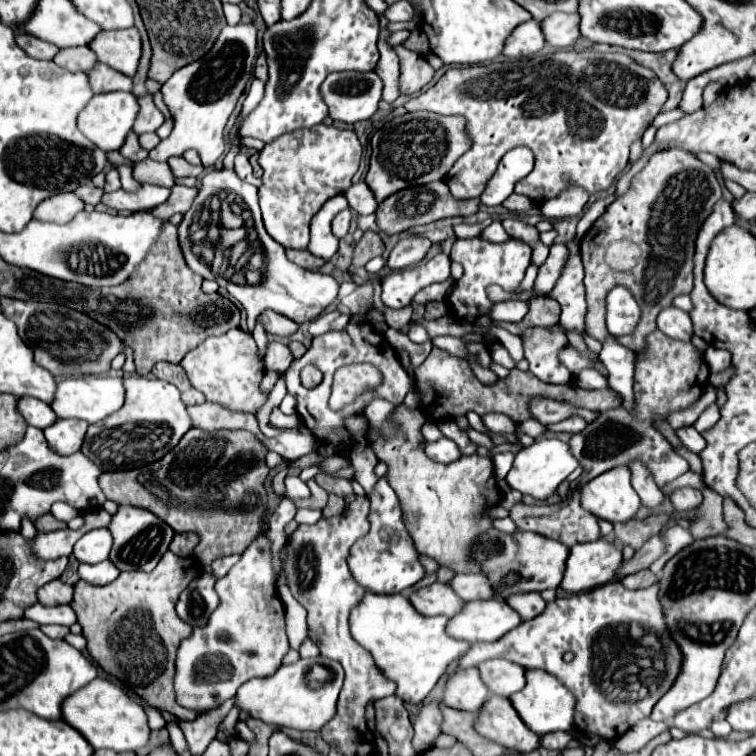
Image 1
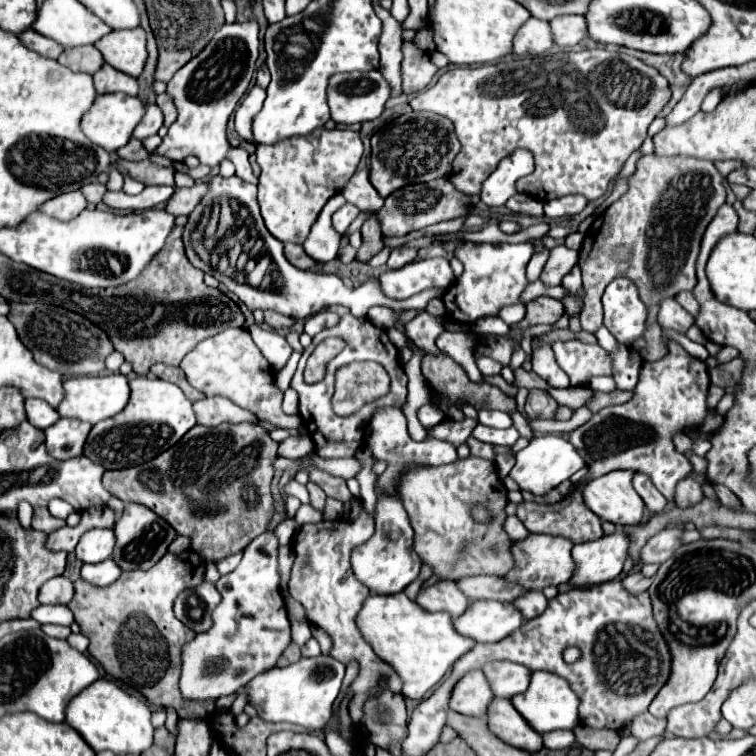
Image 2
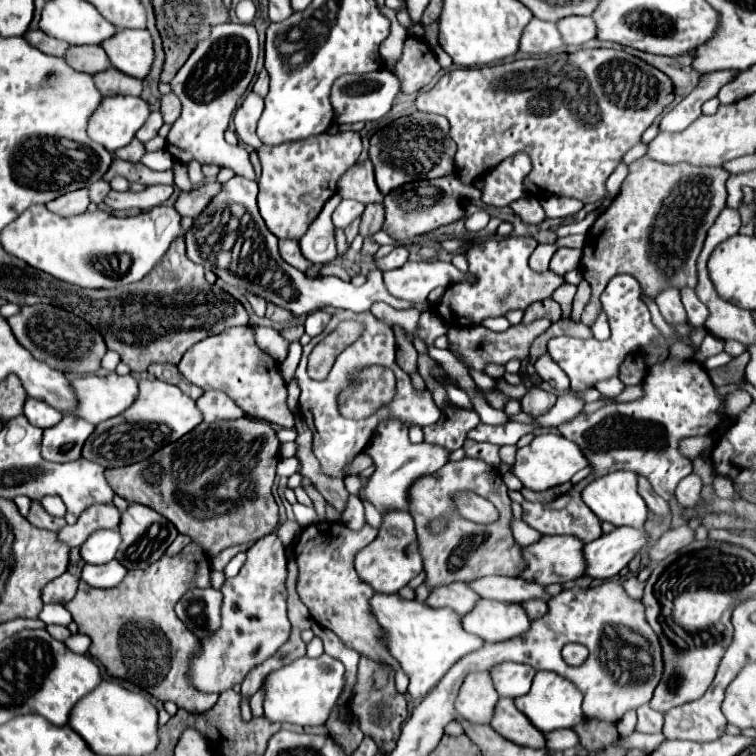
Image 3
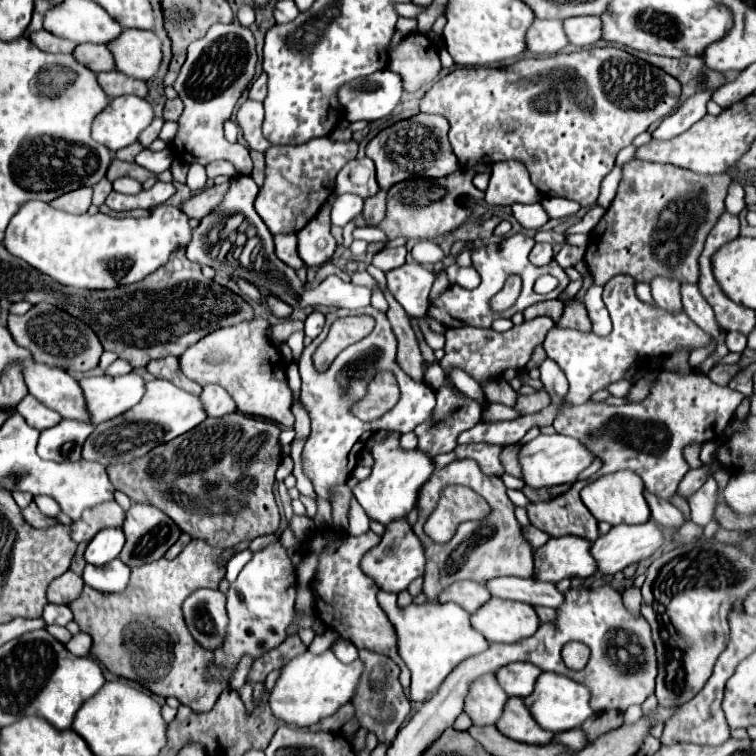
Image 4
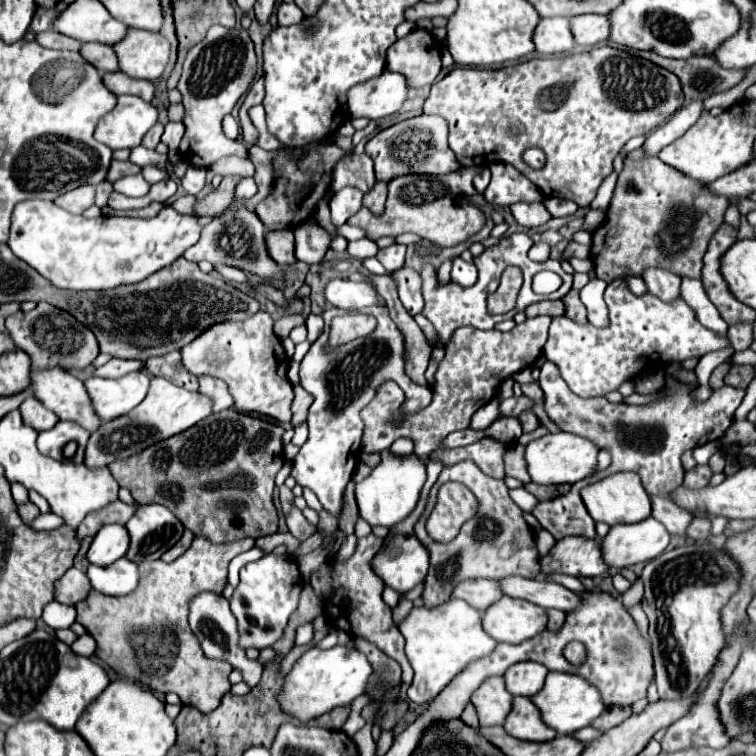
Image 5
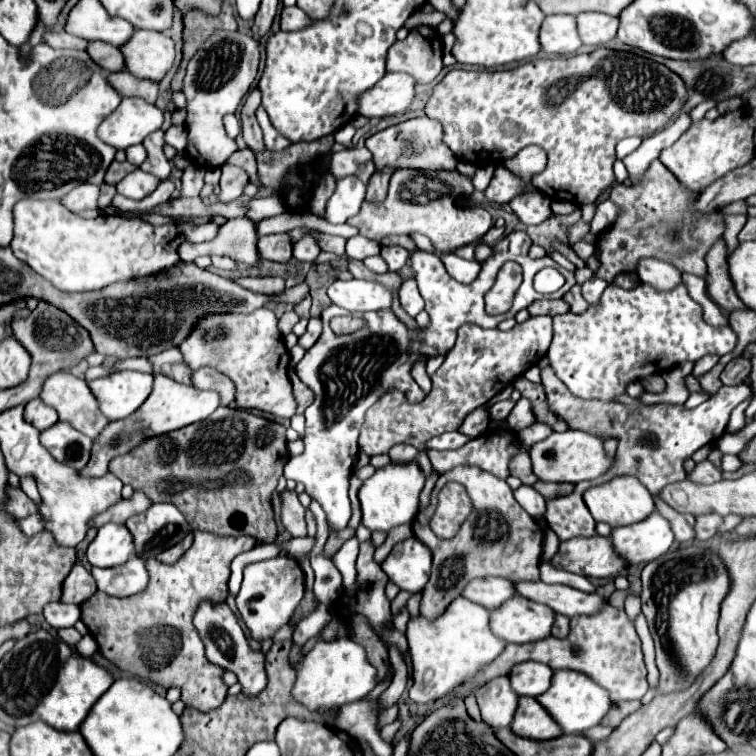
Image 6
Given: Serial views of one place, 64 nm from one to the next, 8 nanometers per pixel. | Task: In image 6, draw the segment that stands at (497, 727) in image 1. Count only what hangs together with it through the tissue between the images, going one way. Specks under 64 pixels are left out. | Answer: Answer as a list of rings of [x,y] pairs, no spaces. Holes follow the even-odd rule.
[[[530,696],[518,698],[518,708],[510,724],[510,730],[516,736],[530,740],[550,740],[562,734],[558,724],[550,720],[550,714],[546,714],[546,710],[538,704],[538,700]]]

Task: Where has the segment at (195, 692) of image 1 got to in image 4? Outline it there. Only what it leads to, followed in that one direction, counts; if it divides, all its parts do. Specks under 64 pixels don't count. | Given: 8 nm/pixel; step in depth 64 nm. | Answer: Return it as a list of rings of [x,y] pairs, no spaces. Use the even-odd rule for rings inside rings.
[[[272,542],[266,548],[252,554],[250,562],[242,568],[238,578],[230,582],[226,592],[228,630],[222,644],[212,650],[212,662],[206,666],[204,676],[212,682],[228,684],[238,668],[242,656],[250,654],[254,660],[264,652],[278,648],[286,640],[286,630],[294,616],[296,604],[296,574],[286,548],[280,542]]]

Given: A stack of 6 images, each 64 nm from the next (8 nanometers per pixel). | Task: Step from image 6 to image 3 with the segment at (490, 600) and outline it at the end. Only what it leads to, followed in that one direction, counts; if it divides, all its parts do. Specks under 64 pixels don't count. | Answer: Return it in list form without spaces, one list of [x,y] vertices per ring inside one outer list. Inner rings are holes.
[[[452,582],[446,586],[434,588],[434,590],[430,590],[430,594],[426,598],[428,606],[432,606],[432,608],[448,606],[460,616],[468,614],[476,602],[478,602],[478,594],[474,594],[464,582]]]

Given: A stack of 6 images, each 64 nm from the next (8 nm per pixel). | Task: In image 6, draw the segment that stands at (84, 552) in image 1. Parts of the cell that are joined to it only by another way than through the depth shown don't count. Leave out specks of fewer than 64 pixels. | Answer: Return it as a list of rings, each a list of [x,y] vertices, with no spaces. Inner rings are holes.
[[[106,524],[98,528],[96,538],[90,542],[86,556],[92,566],[112,568],[126,562],[134,552],[130,532],[124,524]]]

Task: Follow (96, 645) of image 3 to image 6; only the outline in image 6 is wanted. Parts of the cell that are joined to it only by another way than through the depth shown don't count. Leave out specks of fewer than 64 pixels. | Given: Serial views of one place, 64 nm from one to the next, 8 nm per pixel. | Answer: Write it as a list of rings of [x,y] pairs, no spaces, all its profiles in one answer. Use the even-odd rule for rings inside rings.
[[[194,532],[194,544],[176,564],[162,564],[154,558],[146,562],[150,576],[146,590],[128,598],[114,598],[96,592],[80,604],[80,620],[98,642],[100,654],[122,672],[140,676],[164,688],[178,688],[186,706],[210,712],[224,702],[228,686],[222,680],[224,668],[206,660],[204,644],[192,626],[192,616],[202,598],[226,598],[230,562],[234,556],[254,546],[256,540],[250,536],[226,538]]]

